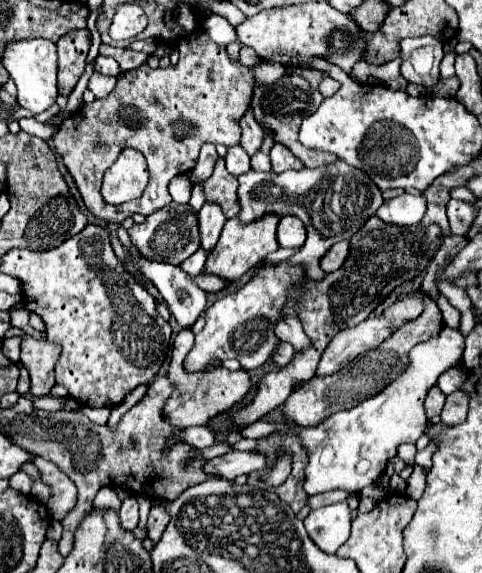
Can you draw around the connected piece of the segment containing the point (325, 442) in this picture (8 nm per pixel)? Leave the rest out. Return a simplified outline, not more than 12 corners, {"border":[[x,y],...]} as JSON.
{"border":[[459,330],[410,350],[386,390],[296,430],[306,494],[360,492],[424,434],[426,394],[462,362]]}

